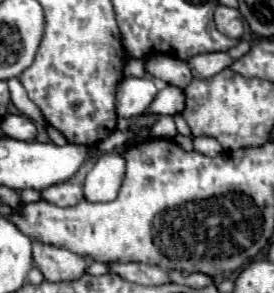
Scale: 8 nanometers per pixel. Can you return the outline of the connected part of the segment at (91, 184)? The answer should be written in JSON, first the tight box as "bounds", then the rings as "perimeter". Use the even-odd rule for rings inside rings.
{"bounds":[83,150,125,202],"perimeter":[[[123,150],[101,154],[85,176],[85,184],[83,184],[85,200],[89,202],[115,200],[123,178],[125,178]]]}

